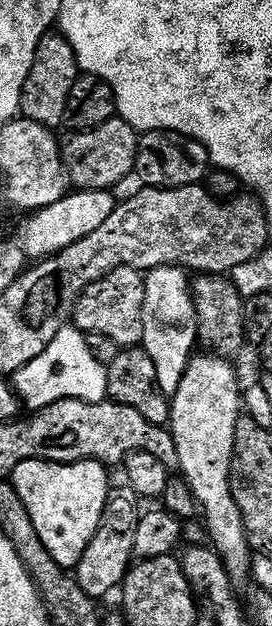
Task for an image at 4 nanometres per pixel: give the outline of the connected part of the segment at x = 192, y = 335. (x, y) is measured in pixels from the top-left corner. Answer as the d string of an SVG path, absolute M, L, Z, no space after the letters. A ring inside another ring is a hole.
M179 266L153 268L144 276L144 339L142 347L154 362L156 381L171 394L178 390L182 382L182 374L188 369L188 364L194 355L192 347L198 344L198 317L196 302L192 299L192 284L189 273ZM152 296L177 296L176 308L168 300L152 301Z

